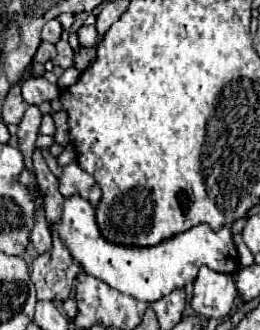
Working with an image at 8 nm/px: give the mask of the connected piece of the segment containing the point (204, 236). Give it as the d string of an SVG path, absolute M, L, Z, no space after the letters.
M79 194L63 198L61 220L55 224L55 230L69 250L73 262L81 266L83 272L103 280L123 294L131 294L133 298L145 302L155 302L175 288L183 288L187 282L193 282L203 264L207 264L211 270L229 274L237 272L239 268L237 250L227 226L215 232L207 224L199 224L183 234L175 234L175 238L167 238L167 242L159 242L159 246L119 246L103 238L95 222L95 206Z

